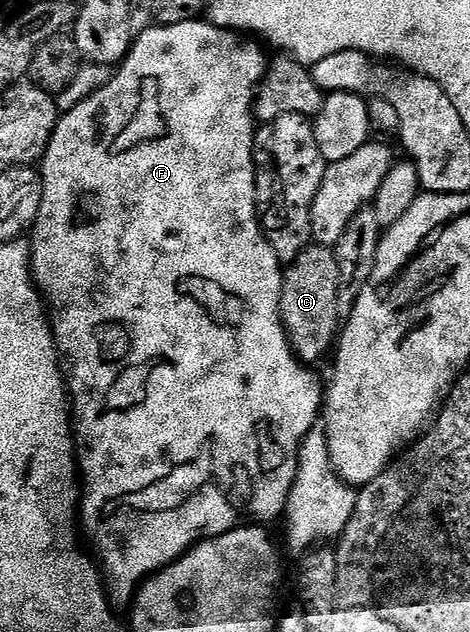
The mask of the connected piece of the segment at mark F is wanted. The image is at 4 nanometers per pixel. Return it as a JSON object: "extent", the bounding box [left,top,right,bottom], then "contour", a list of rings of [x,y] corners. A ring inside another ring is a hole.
{"extent":[29,20,325,603],"contour":[[[196,20],[196,21],[192,21],[192,22],[187,22],[187,23],[183,23],[183,24],[177,24],[177,25],[176,25],[176,26],[171,26],[171,27],[165,27],[165,26],[159,26],[159,25],[157,25],[157,24],[155,24],[155,25],[152,25],[152,27],[153,27],[153,28],[152,28],[152,30],[147,30],[147,31],[145,31],[145,32],[144,32],[144,34],[143,34],[143,35],[141,35],[141,36],[140,36],[140,38],[139,38],[139,35],[138,35],[138,37],[136,37],[136,38],[135,38],[135,39],[134,39],[134,41],[132,41],[132,44],[131,44],[131,50],[130,50],[130,52],[129,52],[129,53],[127,53],[127,56],[126,56],[126,59],[125,59],[125,61],[124,61],[124,62],[123,62],[123,63],[122,63],[122,65],[120,65],[120,66],[119,66],[119,67],[118,67],[118,69],[116,69],[116,70],[115,70],[115,71],[114,71],[114,74],[115,74],[115,73],[116,73],[116,74],[115,74],[115,78],[111,78],[111,79],[109,79],[109,80],[108,80],[108,82],[107,82],[107,83],[105,83],[105,84],[104,84],[104,86],[103,86],[103,87],[101,87],[101,88],[100,88],[100,90],[99,90],[99,91],[97,91],[97,92],[96,92],[96,94],[91,94],[91,95],[89,95],[89,96],[88,96],[88,98],[87,98],[87,99],[85,99],[85,100],[84,100],[84,102],[79,102],[79,103],[77,103],[77,104],[76,104],[76,106],[75,106],[75,107],[73,107],[73,108],[72,108],[72,110],[71,110],[71,111],[69,111],[69,112],[68,112],[68,114],[67,114],[67,111],[66,111],[66,113],[64,113],[64,114],[63,114],[63,115],[62,115],[62,117],[60,117],[60,120],[59,120],[59,122],[58,122],[58,124],[56,124],[56,126],[55,126],[55,131],[54,131],[54,132],[53,132],[53,136],[52,136],[52,137],[51,137],[51,143],[49,143],[49,144],[48,144],[48,146],[47,146],[47,152],[46,152],[46,154],[44,154],[44,155],[43,155],[43,160],[42,160],[42,163],[41,163],[41,181],[42,181],[42,184],[43,184],[43,195],[42,195],[42,196],[41,196],[41,208],[40,208],[40,209],[39,209],[39,215],[38,215],[38,216],[37,216],[37,220],[36,220],[36,221],[35,221],[35,225],[34,225],[34,227],[33,227],[33,233],[32,233],[32,234],[31,234],[31,235],[30,235],[30,238],[29,238],[29,245],[30,245],[30,248],[31,248],[31,265],[32,265],[32,267],[33,267],[33,281],[34,281],[34,283],[35,283],[35,285],[36,285],[36,287],[38,287],[38,289],[39,289],[39,290],[40,290],[40,291],[41,291],[41,294],[42,294],[42,297],[43,297],[43,298],[44,298],[44,299],[45,299],[45,302],[46,302],[46,305],[47,305],[47,306],[48,306],[48,307],[49,307],[49,321],[50,321],[50,323],[51,323],[51,332],[52,332],[52,334],[54,334],[54,335],[55,335],[55,349],[56,349],[56,350],[58,350],[58,352],[59,352],[59,356],[60,356],[60,359],[61,359],[61,366],[62,366],[62,369],[63,369],[63,370],[64,370],[64,371],[65,371],[65,386],[66,386],[66,389],[67,389],[67,390],[68,390],[68,391],[69,391],[69,398],[70,398],[70,401],[71,401],[71,402],[72,402],[72,403],[73,403],[73,441],[74,441],[74,443],[75,443],[75,445],[76,445],[76,447],[77,447],[77,470],[78,470],[78,473],[79,473],[79,474],[80,474],[80,475],[81,475],[81,526],[82,526],[82,529],[83,529],[83,526],[84,526],[84,528],[85,528],[85,529],[87,529],[87,534],[88,534],[88,536],[89,536],[89,537],[91,537],[91,546],[92,546],[92,548],[93,548],[93,549],[95,549],[95,554],[96,554],[96,555],[95,555],[95,554],[94,554],[94,557],[95,557],[95,558],[96,558],[96,559],[97,559],[97,566],[98,566],[98,569],[99,569],[99,570],[100,570],[100,571],[101,571],[101,578],[102,578],[102,581],[103,581],[103,582],[104,582],[104,583],[105,583],[105,590],[106,590],[106,593],[107,593],[107,594],[108,594],[108,595],[109,595],[109,598],[110,598],[110,594],[111,594],[111,598],[112,598],[112,600],[113,600],[113,601],[115,601],[115,602],[127,602],[127,603],[130,603],[130,602],[131,602],[131,601],[132,601],[132,599],[134,599],[134,597],[135,597],[135,595],[136,595],[136,593],[137,593],[137,591],[138,591],[138,589],[139,589],[139,587],[140,587],[140,585],[141,585],[141,583],[142,583],[142,582],[143,582],[143,581],[144,581],[144,580],[146,580],[146,579],[148,579],[148,578],[150,578],[150,577],[151,577],[151,575],[153,575],[153,574],[157,574],[157,573],[159,573],[159,571],[160,571],[160,570],[162,570],[162,569],[163,569],[163,567],[164,567],[164,566],[170,566],[170,565],[171,565],[171,563],[172,563],[172,562],[174,562],[174,561],[175,561],[175,559],[176,559],[176,558],[182,558],[182,557],[183,557],[183,555],[184,555],[184,554],[186,554],[186,553],[187,553],[187,551],[188,551],[188,550],[190,550],[190,549],[191,549],[191,547],[192,547],[192,546],[194,546],[194,545],[196,545],[196,544],[198,544],[198,543],[200,543],[200,542],[202,542],[202,541],[204,541],[204,540],[206,540],[206,539],[208,539],[208,538],[217,538],[217,537],[219,537],[219,535],[220,535],[220,534],[228,534],[228,532],[230,532],[230,531],[231,531],[231,530],[234,530],[234,529],[236,529],[236,527],[238,527],[238,526],[239,526],[239,525],[240,525],[240,522],[241,522],[241,520],[242,520],[242,521],[243,521],[243,522],[244,522],[244,523],[247,523],[247,524],[267,524],[267,523],[263,523],[263,522],[271,522],[271,521],[273,521],[273,520],[274,520],[274,518],[275,518],[275,517],[277,517],[277,516],[278,516],[278,514],[279,514],[279,517],[280,517],[280,515],[282,515],[282,514],[283,514],[283,513],[284,513],[284,511],[286,511],[286,509],[287,509],[287,501],[288,501],[288,500],[289,500],[289,496],[290,496],[290,495],[291,495],[291,489],[292,489],[292,488],[293,488],[293,484],[294,484],[294,483],[295,483],[295,477],[296,477],[296,476],[297,476],[297,468],[298,468],[298,467],[299,467],[299,448],[300,448],[300,445],[301,445],[301,443],[302,443],[302,441],[303,441],[303,437],[305,437],[305,436],[306,436],[306,434],[308,434],[308,432],[309,432],[309,431],[311,431],[311,429],[313,429],[313,428],[314,428],[314,426],[316,426],[316,425],[317,425],[317,423],[318,423],[318,422],[319,422],[319,421],[320,421],[320,418],[321,418],[321,411],[322,411],[322,410],[323,410],[323,409],[324,409],[324,406],[325,406],[325,386],[324,386],[324,383],[322,383],[322,384],[321,384],[321,383],[319,383],[319,382],[318,382],[318,380],[317,380],[317,379],[315,379],[315,374],[314,374],[314,372],[313,372],[313,371],[311,371],[311,370],[314,370],[314,369],[311,369],[311,368],[308,368],[308,367],[307,367],[307,366],[306,366],[306,365],[304,365],[304,363],[302,363],[302,362],[300,362],[300,361],[299,361],[299,360],[298,360],[298,359],[297,359],[297,358],[295,358],[295,356],[294,356],[294,351],[293,351],[293,350],[291,350],[291,348],[290,348],[290,343],[289,343],[289,342],[288,342],[288,340],[287,340],[287,334],[286,334],[286,330],[285,330],[285,329],[284,329],[284,327],[283,327],[283,317],[282,317],[282,316],[280,316],[280,314],[279,314],[279,293],[280,293],[280,292],[281,292],[281,288],[282,288],[282,287],[283,287],[283,279],[282,279],[282,277],[281,277],[281,263],[280,263],[280,261],[279,261],[279,257],[278,257],[278,256],[276,256],[276,255],[275,255],[275,253],[274,253],[274,252],[273,252],[273,248],[272,248],[272,247],[271,247],[271,245],[269,245],[269,243],[268,243],[268,242],[267,242],[267,240],[266,240],[266,238],[264,238],[264,237],[263,237],[263,235],[262,235],[262,233],[261,233],[261,231],[260,231],[260,229],[259,229],[259,215],[258,215],[258,214],[256,214],[256,212],[255,212],[255,160],[254,160],[254,157],[253,157],[253,155],[254,155],[254,153],[255,153],[255,131],[256,131],[256,129],[257,129],[257,126],[256,126],[256,123],[255,123],[255,122],[254,122],[254,121],[253,121],[253,91],[254,91],[254,90],[255,90],[255,89],[256,89],[256,87],[258,87],[258,85],[259,85],[259,83],[260,83],[260,82],[262,82],[262,81],[263,81],[263,76],[264,76],[264,74],[266,74],[266,73],[267,73],[267,68],[268,68],[268,65],[269,65],[269,62],[268,62],[268,59],[266,59],[266,60],[265,60],[265,59],[263,59],[263,54],[262,54],[262,52],[261,52],[261,51],[259,51],[259,50],[258,50],[258,48],[257,48],[257,47],[255,47],[255,46],[246,46],[246,44],[245,44],[245,43],[243,43],[243,42],[238,42],[238,40],[237,40],[237,39],[235,39],[235,37],[236,37],[236,35],[235,35],[235,34],[234,34],[234,33],[231,33],[231,32],[228,32],[228,31],[225,31],[225,30],[221,30],[221,29],[219,29],[219,27],[217,27],[217,26],[213,26],[213,25],[211,25],[211,23],[210,23],[210,22],[208,22],[208,21],[206,21],[206,20]]]}

